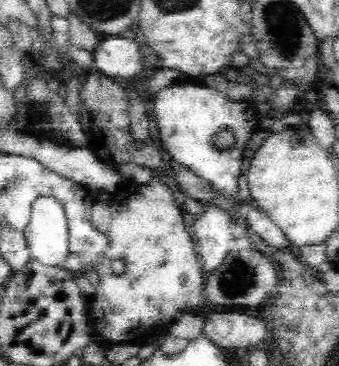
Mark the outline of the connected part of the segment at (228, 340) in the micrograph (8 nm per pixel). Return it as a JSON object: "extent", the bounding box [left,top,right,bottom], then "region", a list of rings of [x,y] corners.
{"extent":[205,313,271,349],"region":[[[215,313],[205,319],[205,337],[217,343],[221,349],[225,347],[259,347],[267,345],[271,333],[265,321],[255,315],[243,313]]]}

